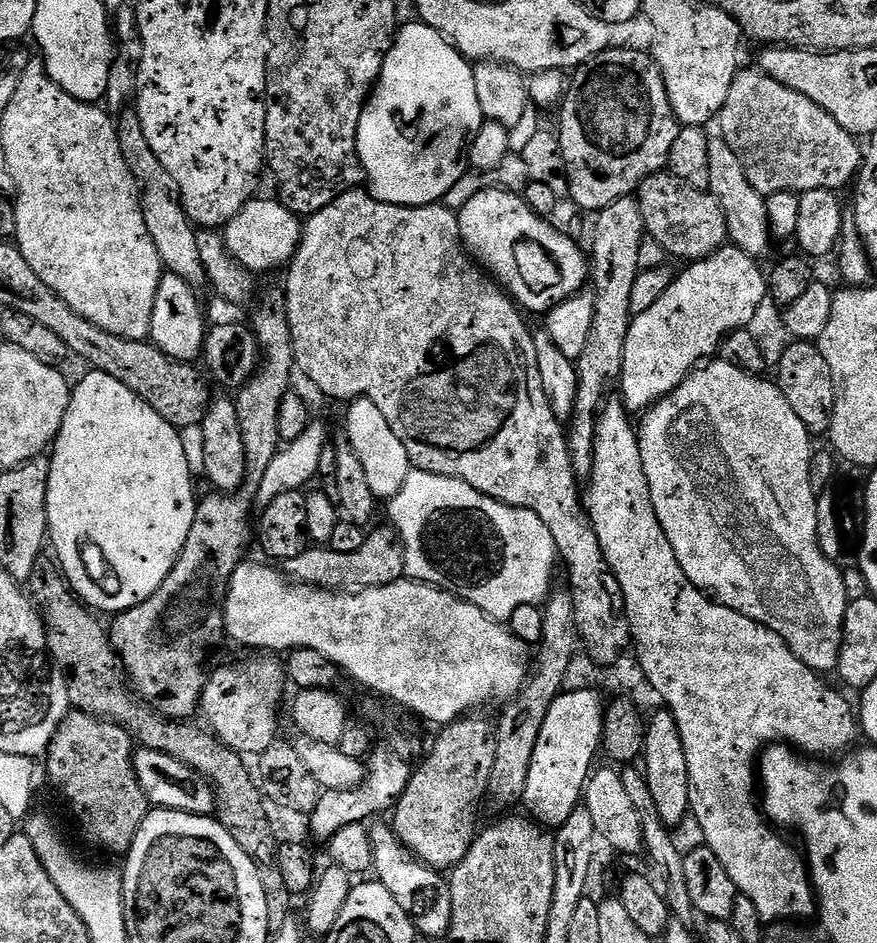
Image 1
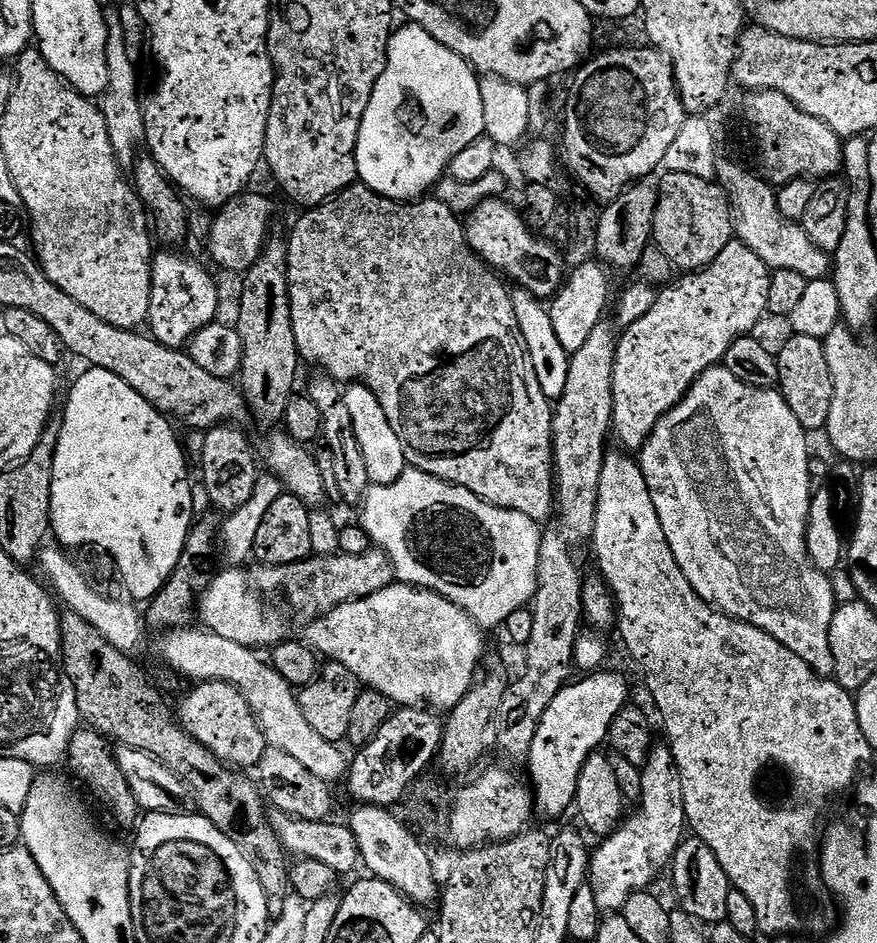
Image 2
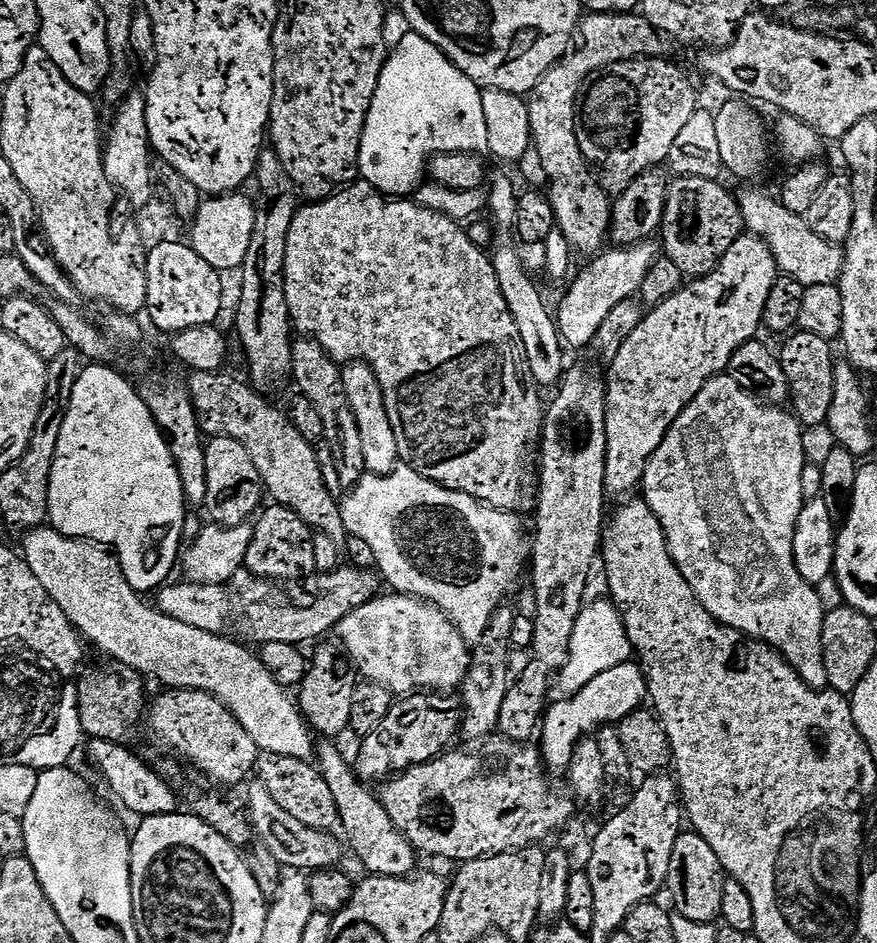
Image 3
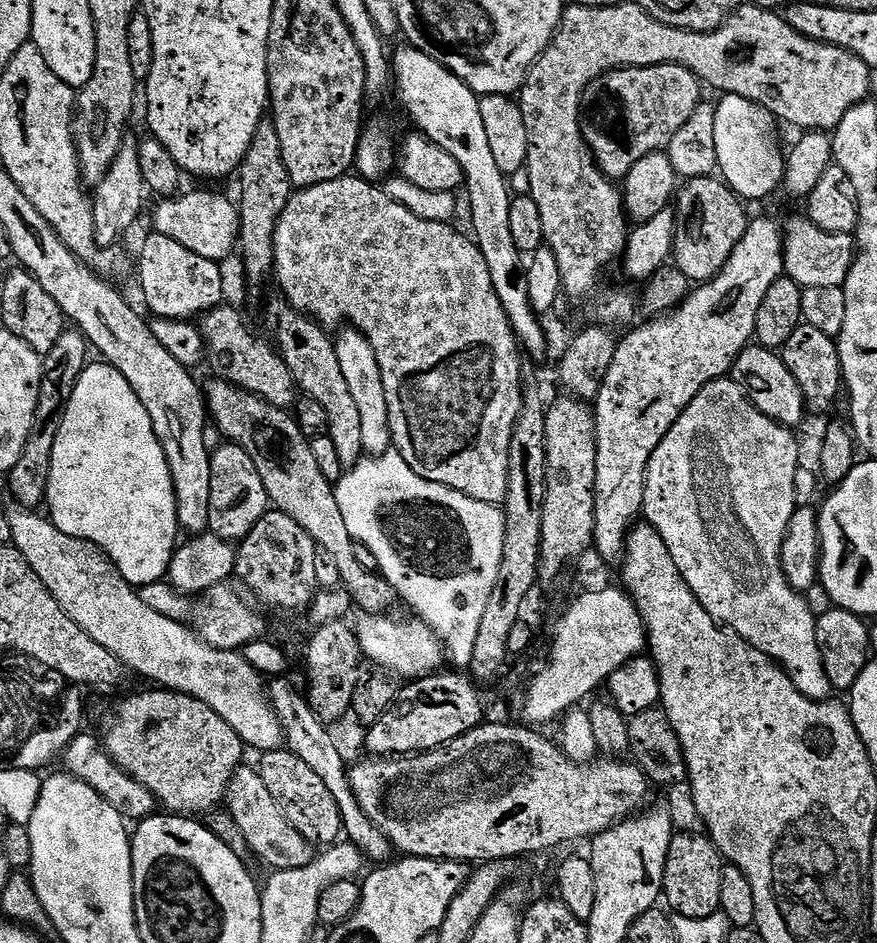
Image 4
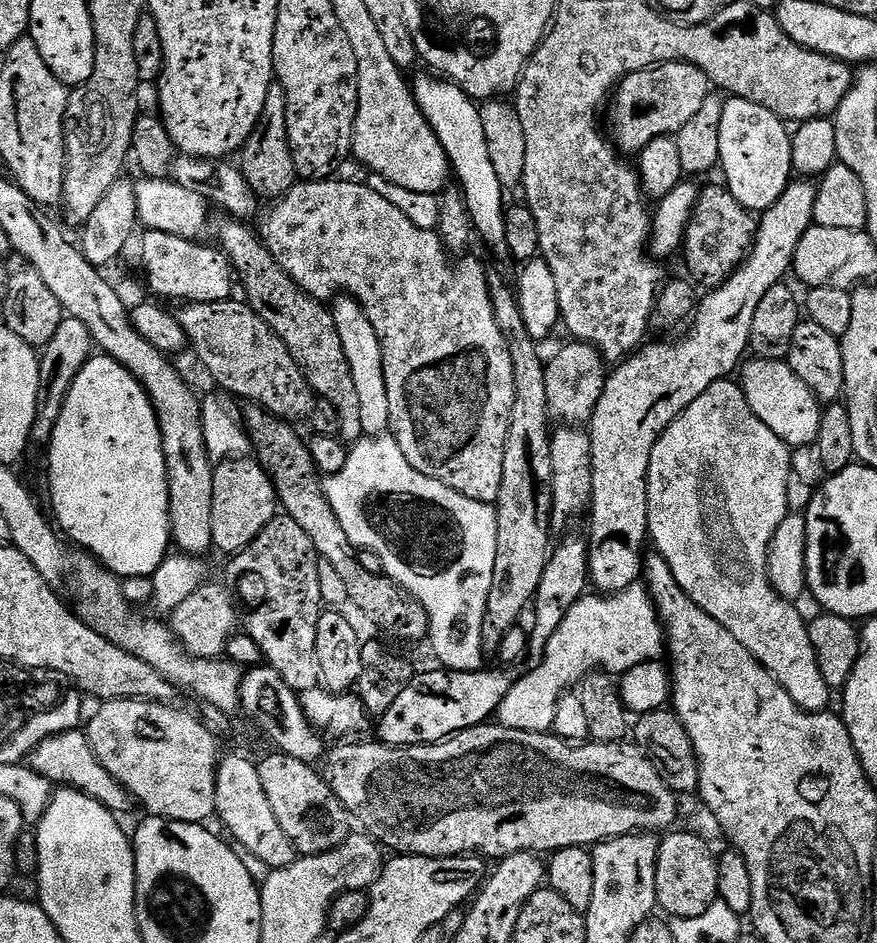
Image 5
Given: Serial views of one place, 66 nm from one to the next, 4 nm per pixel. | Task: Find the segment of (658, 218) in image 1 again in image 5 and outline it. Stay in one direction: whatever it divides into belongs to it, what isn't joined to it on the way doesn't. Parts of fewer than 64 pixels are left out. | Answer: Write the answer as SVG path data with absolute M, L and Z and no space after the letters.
M719 187L699 189L684 235L682 257L684 256L684 264L688 267L687 275L704 290L722 286L733 276L752 249L758 227L757 217L743 208L738 198L728 192L727 187Z

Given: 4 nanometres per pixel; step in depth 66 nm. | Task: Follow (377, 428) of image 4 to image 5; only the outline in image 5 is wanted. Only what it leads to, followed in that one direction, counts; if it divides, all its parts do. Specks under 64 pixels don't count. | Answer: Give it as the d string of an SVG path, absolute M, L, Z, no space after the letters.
M337 295L331 301L330 311L338 326L338 338L342 338L342 350L346 350L346 362L350 362L354 386L358 389L364 436L379 438L390 428L390 398L386 394L384 355L378 342L378 334L374 334L374 326L370 326L370 318L366 318L364 307L350 295Z

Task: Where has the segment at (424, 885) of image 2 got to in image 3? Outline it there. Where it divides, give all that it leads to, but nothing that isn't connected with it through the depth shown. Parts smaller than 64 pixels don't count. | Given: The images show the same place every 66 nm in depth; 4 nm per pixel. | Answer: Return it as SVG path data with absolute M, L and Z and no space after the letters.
M324 742L321 748L319 745L318 767L326 778L326 786L330 786L330 794L334 794L347 847L364 863L365 873L373 876L411 877L417 871L416 849L396 829L394 822L390 820L390 814L386 814L384 803L379 795L375 791L371 792L368 789L371 787L356 775L355 767L350 763L349 757L347 760L332 744L335 743Z

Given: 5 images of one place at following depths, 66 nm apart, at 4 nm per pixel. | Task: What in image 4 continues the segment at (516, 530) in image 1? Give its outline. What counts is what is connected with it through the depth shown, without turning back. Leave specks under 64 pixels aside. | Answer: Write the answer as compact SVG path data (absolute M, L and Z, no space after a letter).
M389 450L383 456L368 456L360 463L355 464L354 467L347 469L335 485L335 490L338 507L342 509L342 518L346 521L346 530L350 530L352 539L357 544L366 546L366 550L370 550L370 554L374 554L380 575L390 582L390 586L395 590L397 597L403 603L405 600L416 611L413 613L427 621L430 627L434 629L446 649L447 659L451 663L453 660L457 664L453 664L457 669L467 669L474 658L474 642L478 638L478 625L482 622L482 614L486 611L486 604L490 602L490 594L494 594L494 584L498 582L498 570L502 570L502 556L506 542L506 518L503 507L478 502L458 490L447 488L438 482L430 482L426 478L414 474L414 470L410 470L408 463L395 450Z

